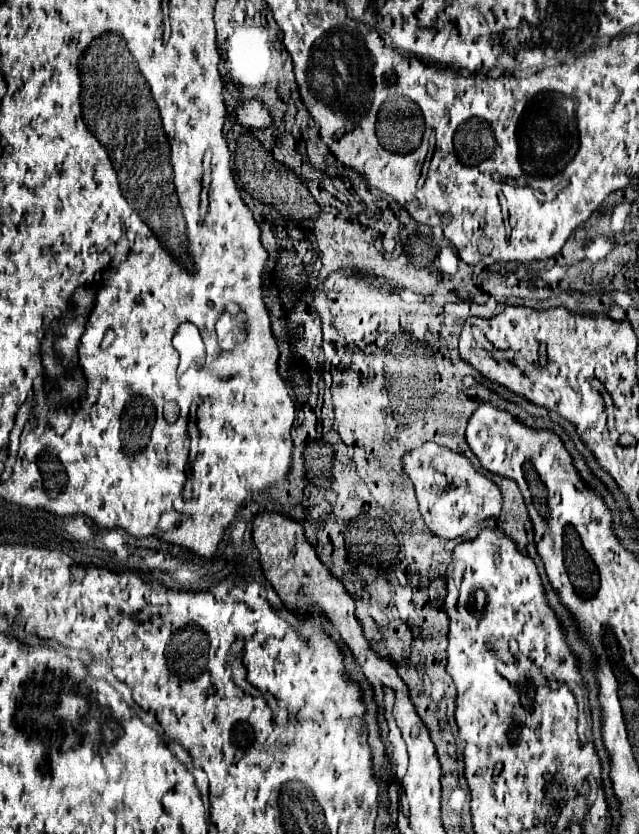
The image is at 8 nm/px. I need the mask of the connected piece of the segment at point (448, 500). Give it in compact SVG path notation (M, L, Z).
M424 442L422 446L410 450L402 458L404 474L412 480L416 488L416 498L420 504L420 514L430 532L444 540L464 536L472 526L486 518L498 518L502 510L500 488L480 472L476 472L468 458L456 454L434 442Z

